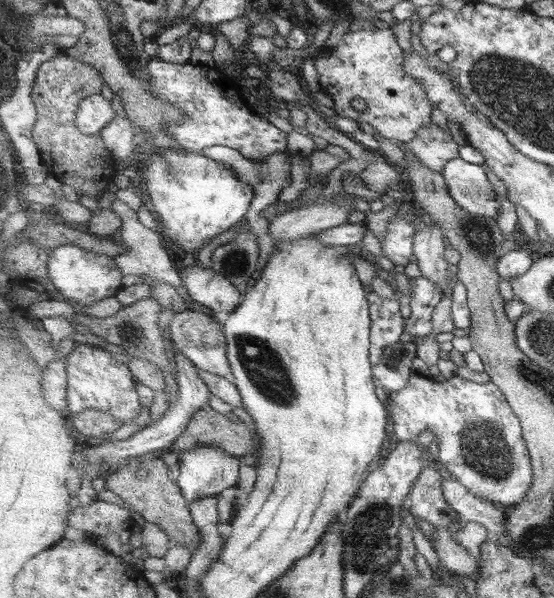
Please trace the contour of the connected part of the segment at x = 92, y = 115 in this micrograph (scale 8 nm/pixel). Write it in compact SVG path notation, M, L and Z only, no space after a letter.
M90 95L81 103L77 113L77 126L86 135L98 135L106 125L118 117L109 96Z

